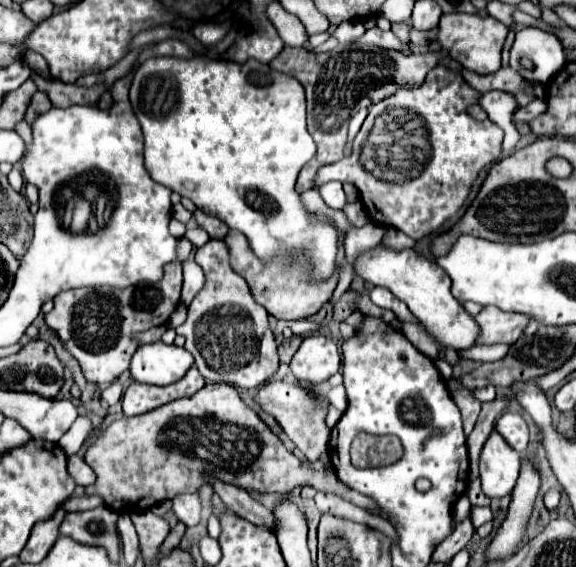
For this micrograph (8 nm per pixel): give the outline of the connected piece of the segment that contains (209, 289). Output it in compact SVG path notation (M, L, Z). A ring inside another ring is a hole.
M211 239L199 247L195 261L205 273L205 285L191 301L187 321L175 329L187 339L185 349L195 357L195 367L207 381L223 381L243 389L267 383L279 369L279 355L265 307L255 303L247 281L231 271L223 241Z

